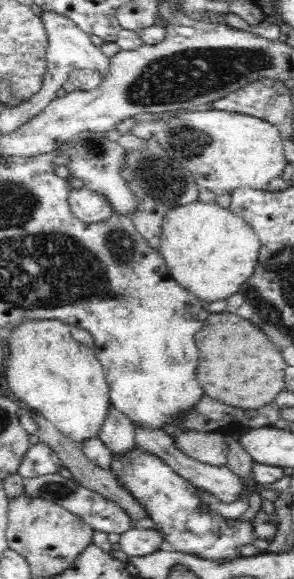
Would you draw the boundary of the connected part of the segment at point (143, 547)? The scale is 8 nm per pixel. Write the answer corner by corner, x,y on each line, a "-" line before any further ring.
131,528
120,534
116,547
123,549
127,557
146,556
161,548
164,536
155,529

